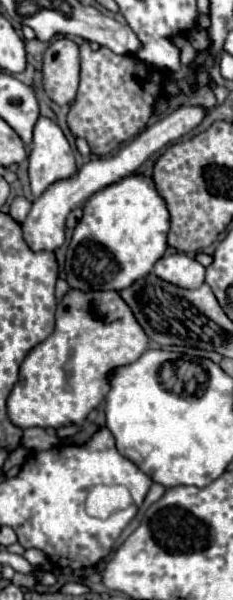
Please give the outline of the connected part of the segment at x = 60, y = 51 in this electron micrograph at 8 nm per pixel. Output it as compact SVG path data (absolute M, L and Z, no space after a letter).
M67 37L51 41L43 53L43 91L57 105L75 99L79 87L79 45Z

